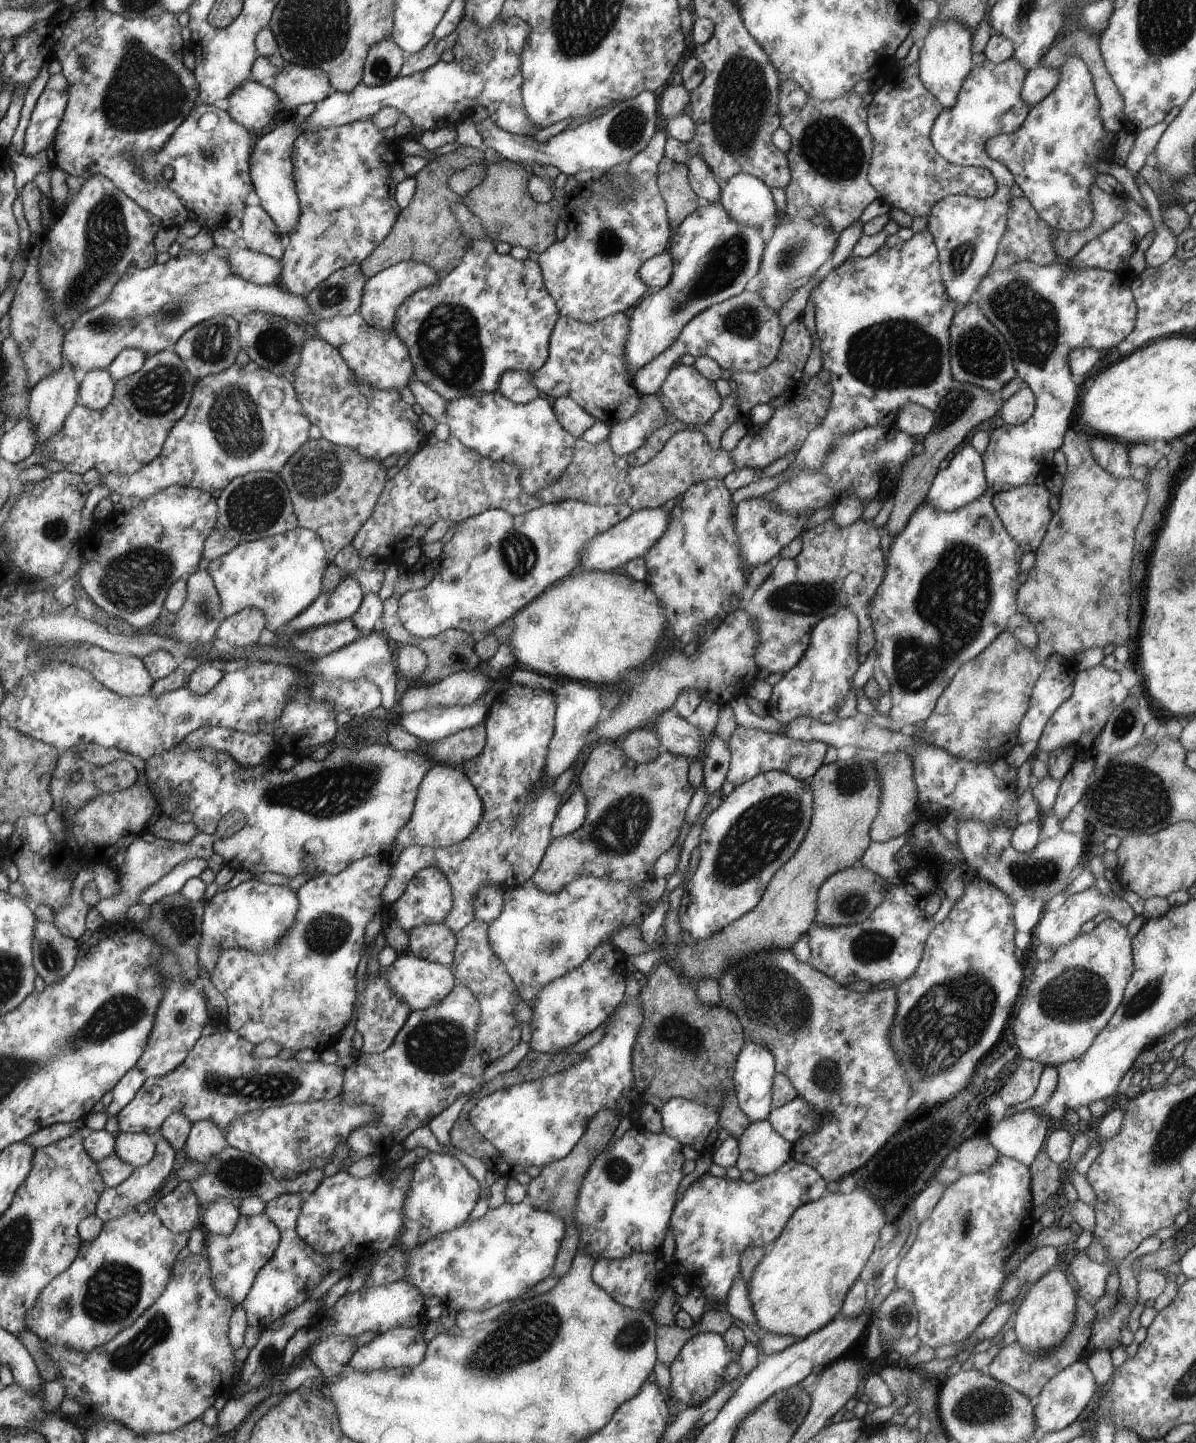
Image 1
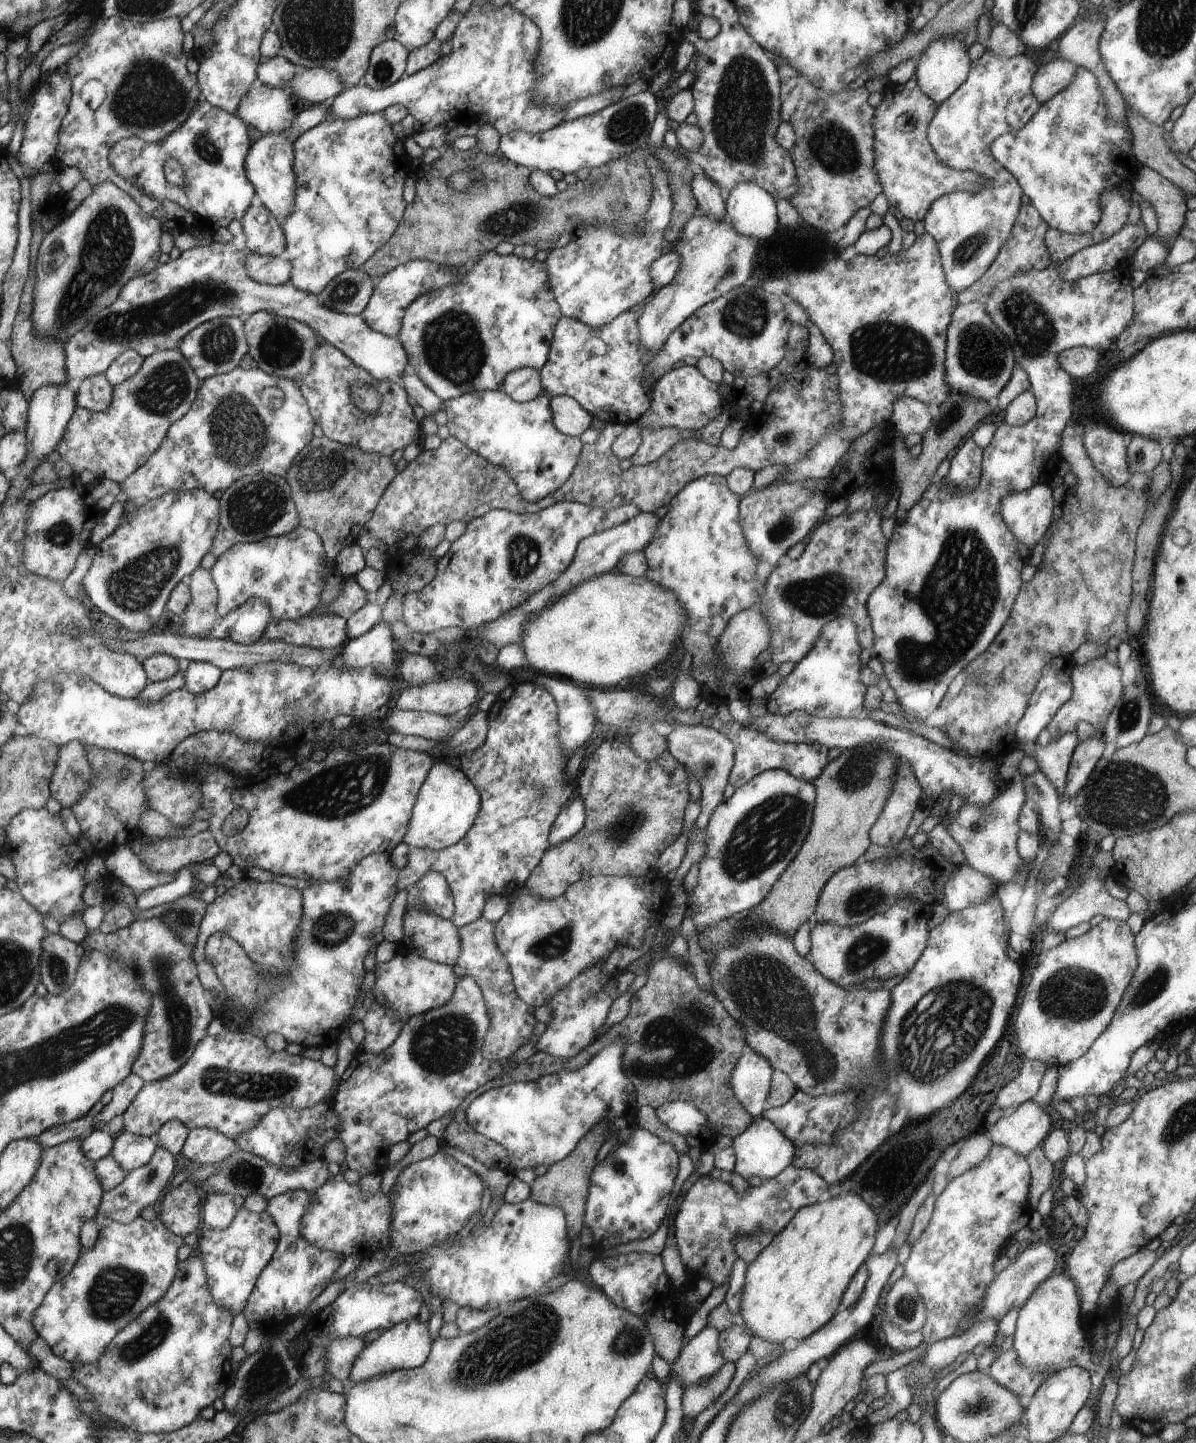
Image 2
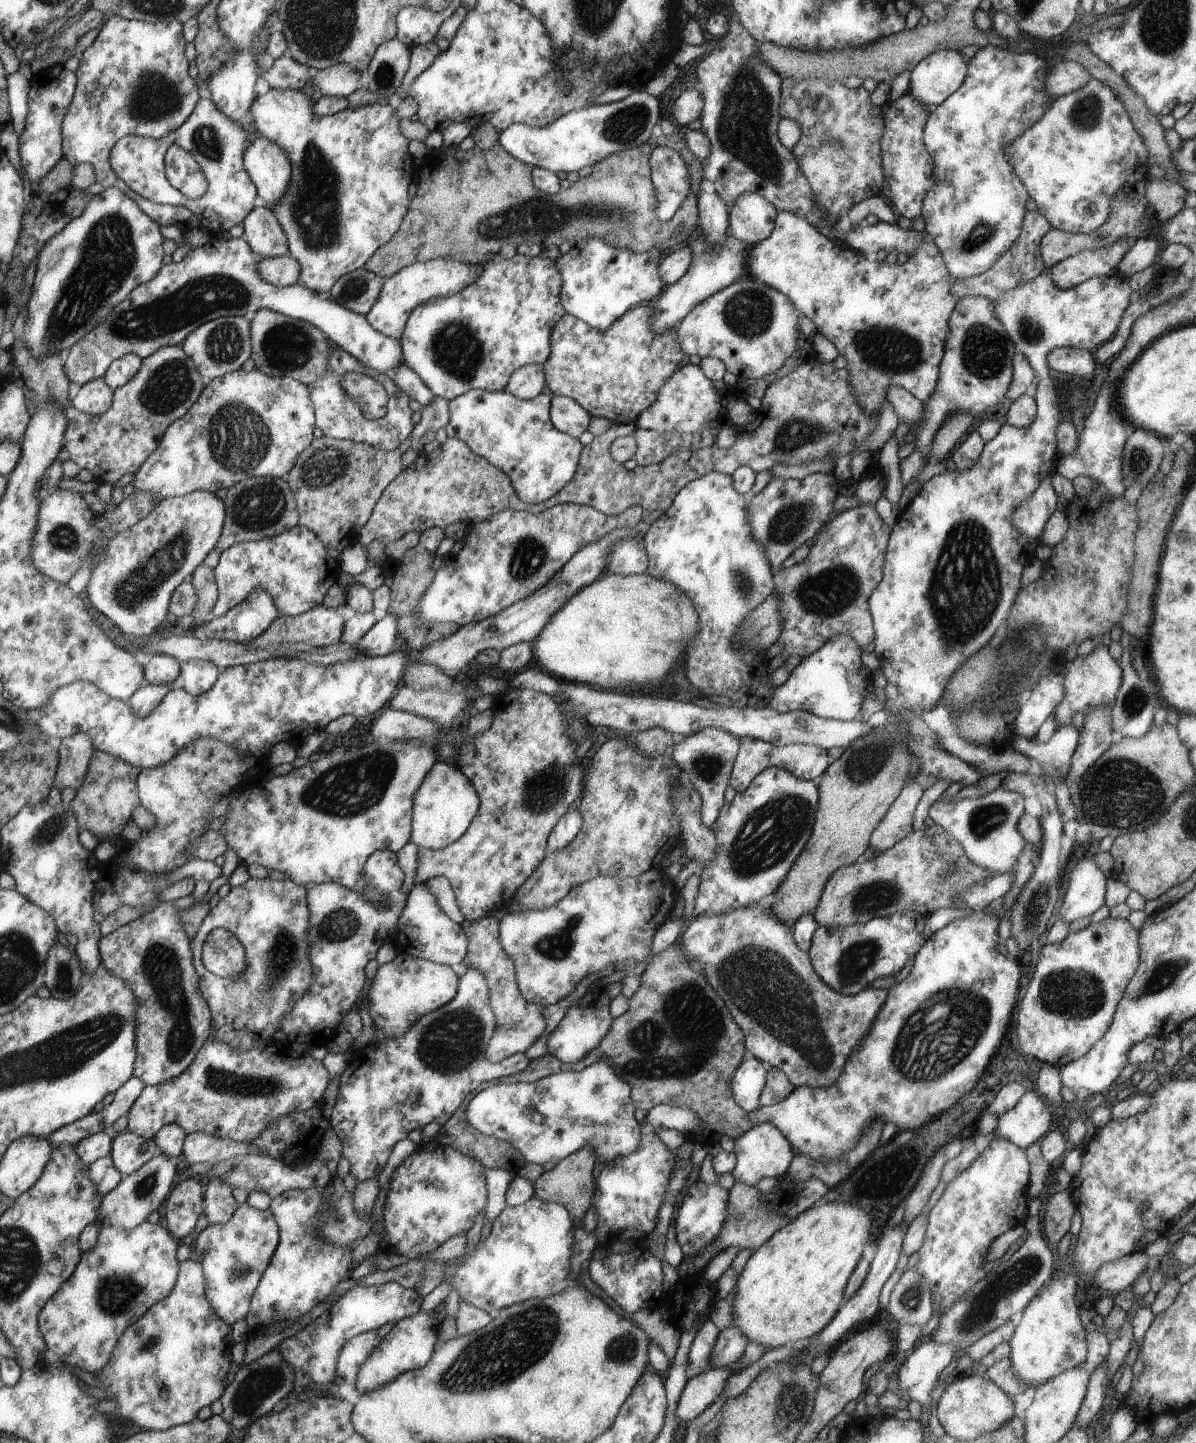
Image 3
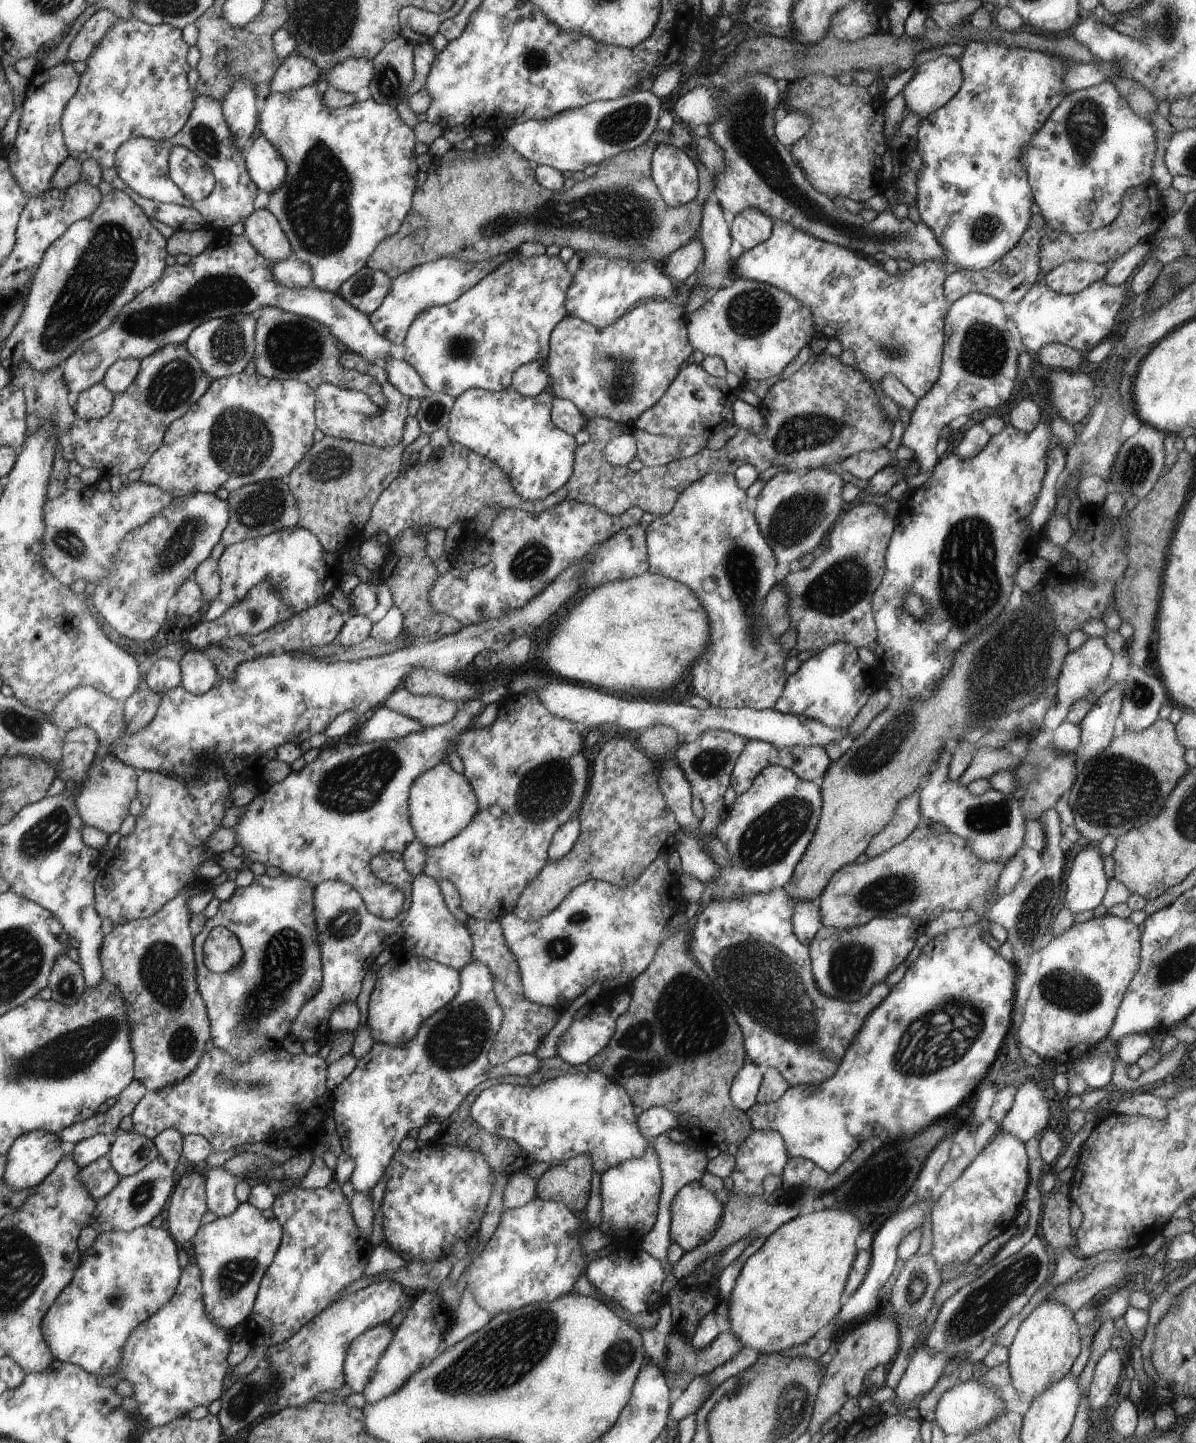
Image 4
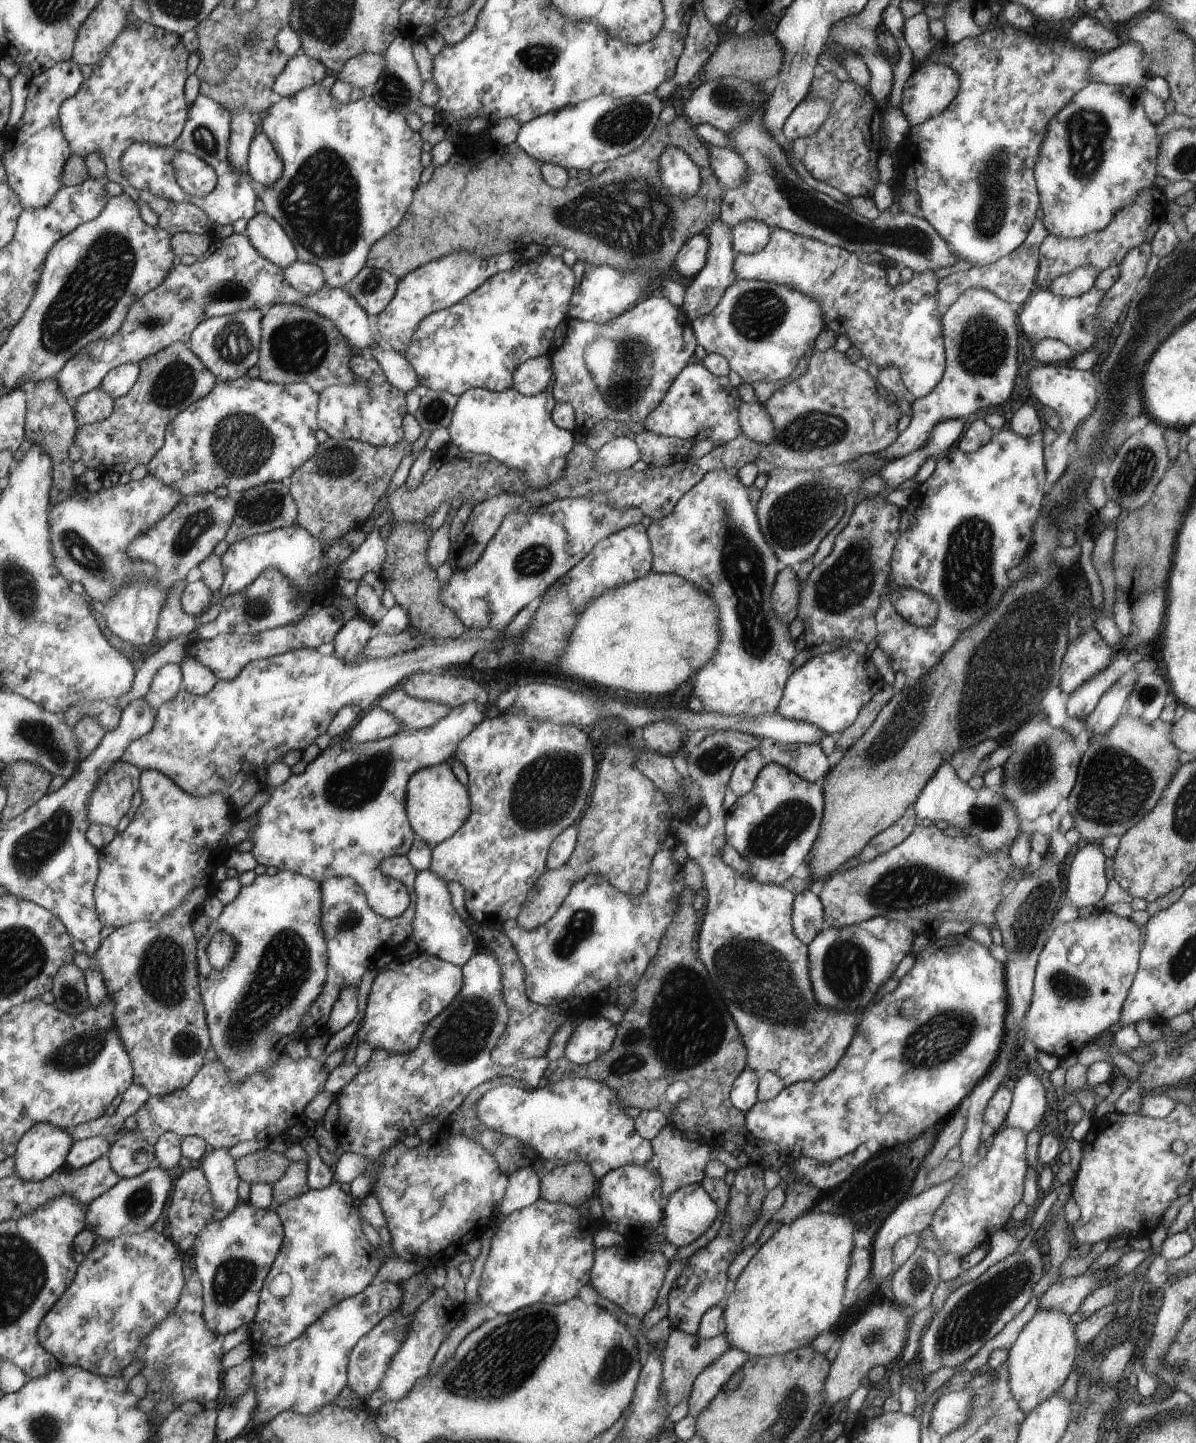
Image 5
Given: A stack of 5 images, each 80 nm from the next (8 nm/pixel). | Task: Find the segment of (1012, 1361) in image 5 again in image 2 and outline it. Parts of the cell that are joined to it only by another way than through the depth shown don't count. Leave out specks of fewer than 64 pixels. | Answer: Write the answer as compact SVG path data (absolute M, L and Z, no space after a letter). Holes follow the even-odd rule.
M1067 1272L1054 1274L1041 1282L1024 1306L1021 1306L1012 1344L1019 1362L1031 1373L1055 1373L1071 1366L1088 1370L1092 1388L1088 1399L1095 1400L1103 1387L1104 1377L1112 1368L1111 1352L1118 1333L1112 1332L1106 1335L1106 1352L1100 1364L1096 1364L1092 1358L1091 1344L1082 1328L1082 1317L1083 1312L1075 1282Z

